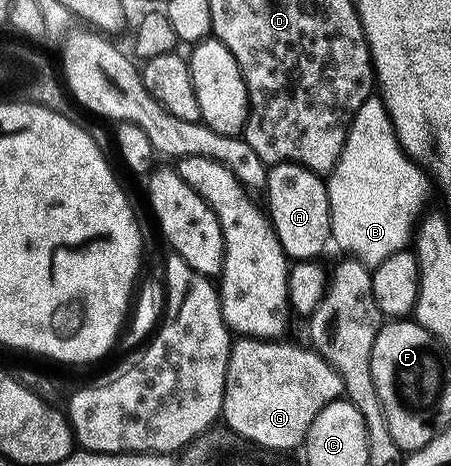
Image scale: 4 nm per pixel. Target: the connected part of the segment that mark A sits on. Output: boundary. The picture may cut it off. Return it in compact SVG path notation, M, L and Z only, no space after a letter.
M281 163L280 165L270 166L266 170L267 172L267 205L265 201L265 212L268 217L271 218L271 226L275 229L277 239L281 243L281 247L285 251L285 255L292 262L302 261L316 261L318 262L323 256L322 253L326 251L327 245L332 244L331 240L331 204L329 203L329 191L327 190L327 181L316 175L313 171L309 171L309 167L301 167L300 165L294 165L293 163Z

